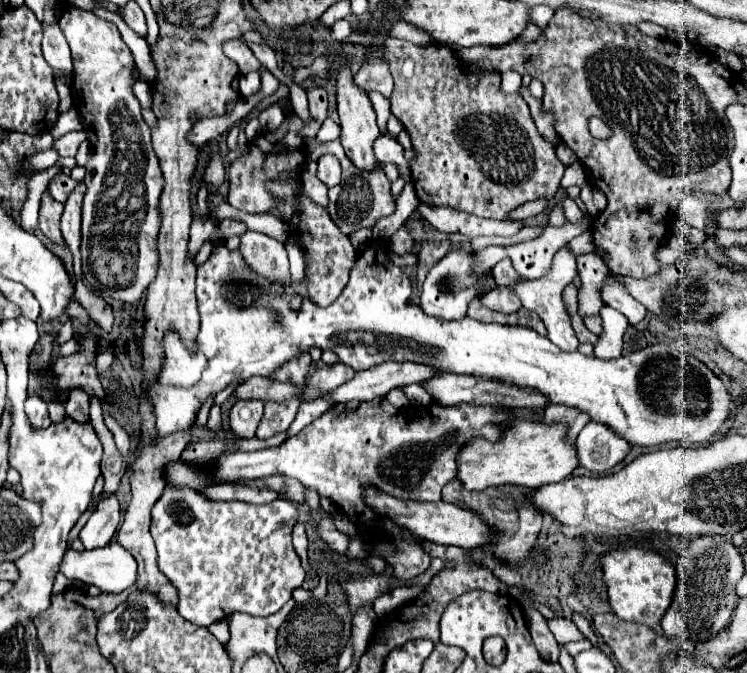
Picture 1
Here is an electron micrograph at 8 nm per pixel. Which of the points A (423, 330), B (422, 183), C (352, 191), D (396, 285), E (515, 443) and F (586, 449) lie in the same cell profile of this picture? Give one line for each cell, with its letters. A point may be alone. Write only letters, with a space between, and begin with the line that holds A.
A D
B
C
E
F

